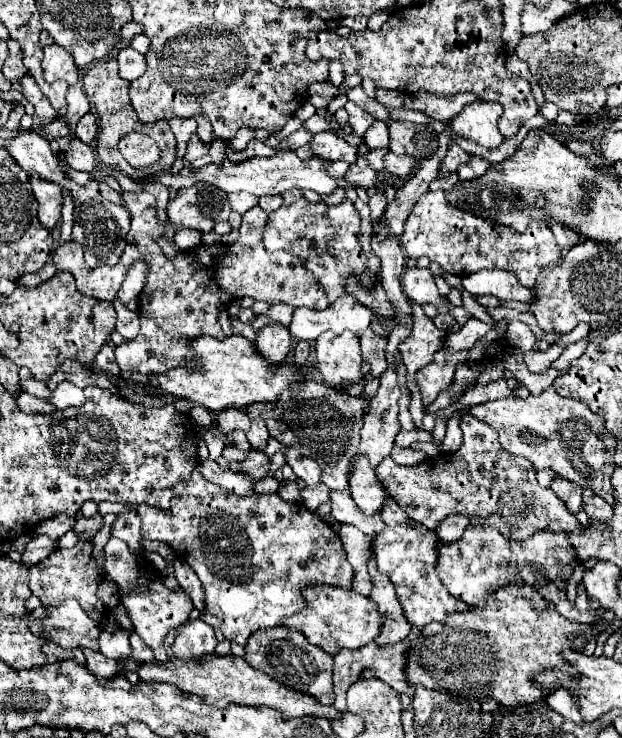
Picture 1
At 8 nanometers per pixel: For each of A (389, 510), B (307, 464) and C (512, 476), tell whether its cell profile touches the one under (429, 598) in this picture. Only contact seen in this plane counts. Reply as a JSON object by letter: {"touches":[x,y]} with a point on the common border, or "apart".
{"A":{"touches":[400,525]},"B":"apart","C":{"touches":[425,526]}}

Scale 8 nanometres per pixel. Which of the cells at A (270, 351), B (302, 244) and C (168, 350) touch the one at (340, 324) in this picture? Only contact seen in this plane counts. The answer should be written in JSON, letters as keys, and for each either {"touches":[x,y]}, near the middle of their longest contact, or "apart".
{"A":{"touches":[290,335]},"B":{"touches":[339,297]},"C":{"touches":[311,307]}}

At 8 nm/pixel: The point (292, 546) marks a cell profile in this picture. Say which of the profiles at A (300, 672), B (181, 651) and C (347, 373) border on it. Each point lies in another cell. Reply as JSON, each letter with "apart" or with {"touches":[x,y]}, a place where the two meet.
{"A":{"touches":[260,629]},"B":{"touches":[206,622]},"C":"apart"}

